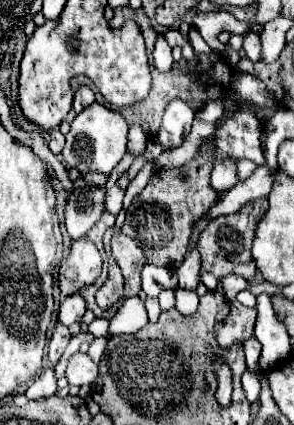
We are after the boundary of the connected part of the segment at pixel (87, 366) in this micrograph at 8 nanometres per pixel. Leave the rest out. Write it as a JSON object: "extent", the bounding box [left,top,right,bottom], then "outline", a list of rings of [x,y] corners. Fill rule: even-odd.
{"extent":[65,352,99,386],"outline":[[[77,352],[75,356],[69,358],[67,372],[65,372],[69,384],[73,384],[73,386],[93,384],[95,378],[97,378],[97,374],[99,374],[99,366],[89,358],[89,354]]]}

